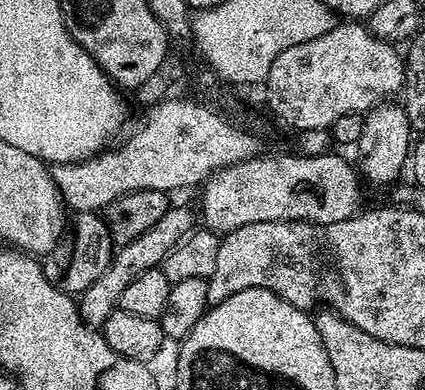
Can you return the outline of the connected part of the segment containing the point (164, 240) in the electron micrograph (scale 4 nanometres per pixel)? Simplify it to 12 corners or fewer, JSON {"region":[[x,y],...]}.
{"region":[[173,204],[79,294],[80,318],[103,326],[142,271],[161,268],[197,214]]}

